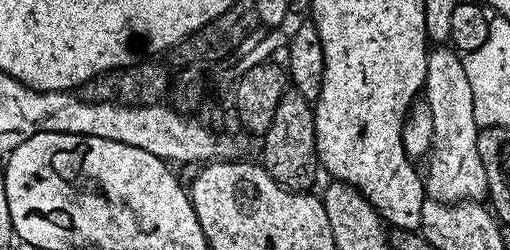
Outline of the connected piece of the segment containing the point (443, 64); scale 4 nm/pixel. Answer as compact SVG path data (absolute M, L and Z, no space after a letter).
M453 48L429 50L426 58L426 84L424 98L430 104L430 141L434 150L430 153L430 174L425 174L424 184L426 196L434 201L473 201L482 199L490 192L488 175L484 171L477 151L477 135L480 126L476 123L474 104L472 103L472 87L468 84L468 75L464 72L464 63Z

